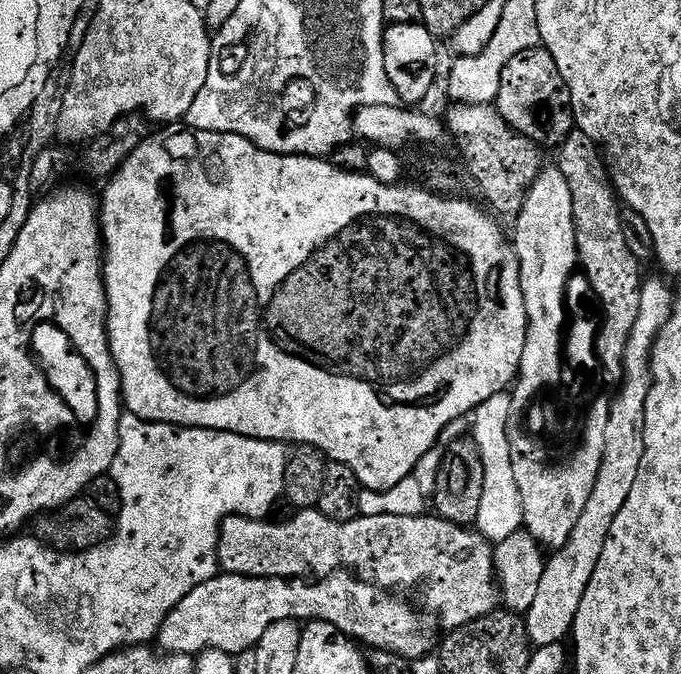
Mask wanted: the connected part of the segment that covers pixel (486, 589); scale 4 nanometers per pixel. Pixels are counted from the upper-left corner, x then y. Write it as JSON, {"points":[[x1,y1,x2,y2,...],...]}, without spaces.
{"points":[[305,508,295,513,293,520,275,524,275,519,251,520,245,516,228,516,220,526,220,568,233,576,303,580,323,578,336,572,354,570,367,584,385,590,421,588,424,604,440,615,440,624,455,630,489,616,498,604,498,577,493,556,493,545,476,530,444,520,435,514,418,516,385,516,361,514,350,522,338,522,321,514,316,508]]}

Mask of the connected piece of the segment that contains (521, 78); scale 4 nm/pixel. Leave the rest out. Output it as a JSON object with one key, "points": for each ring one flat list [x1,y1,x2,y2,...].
{"points":[[542,46,522,50,522,54,514,54,514,58,506,62,494,106,517,136,530,138,544,150,559,149,574,130,570,90,558,70,558,62,554,62,554,58]]}

